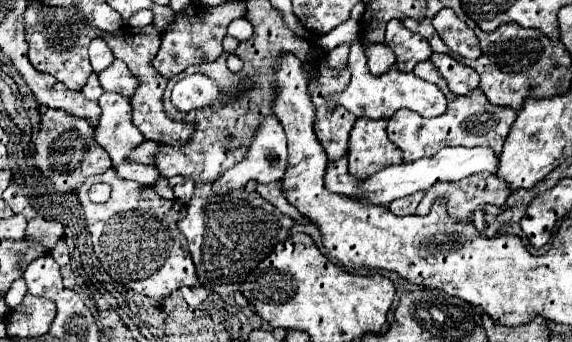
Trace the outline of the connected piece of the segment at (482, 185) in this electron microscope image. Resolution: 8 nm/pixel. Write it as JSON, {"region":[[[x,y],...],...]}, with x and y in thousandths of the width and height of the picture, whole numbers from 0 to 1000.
{"region":[[[836,506],[797,535],[767,532],[766,541],[752,547],[734,588],[727,629],[745,629],[759,599],[759,588],[773,582],[783,611],[783,629],[790,640],[808,646],[808,640],[822,640],[836,599],[843,594],[878,599],[888,582],[888,570],[892,558],[878,547],[878,529],[867,512]]]}

